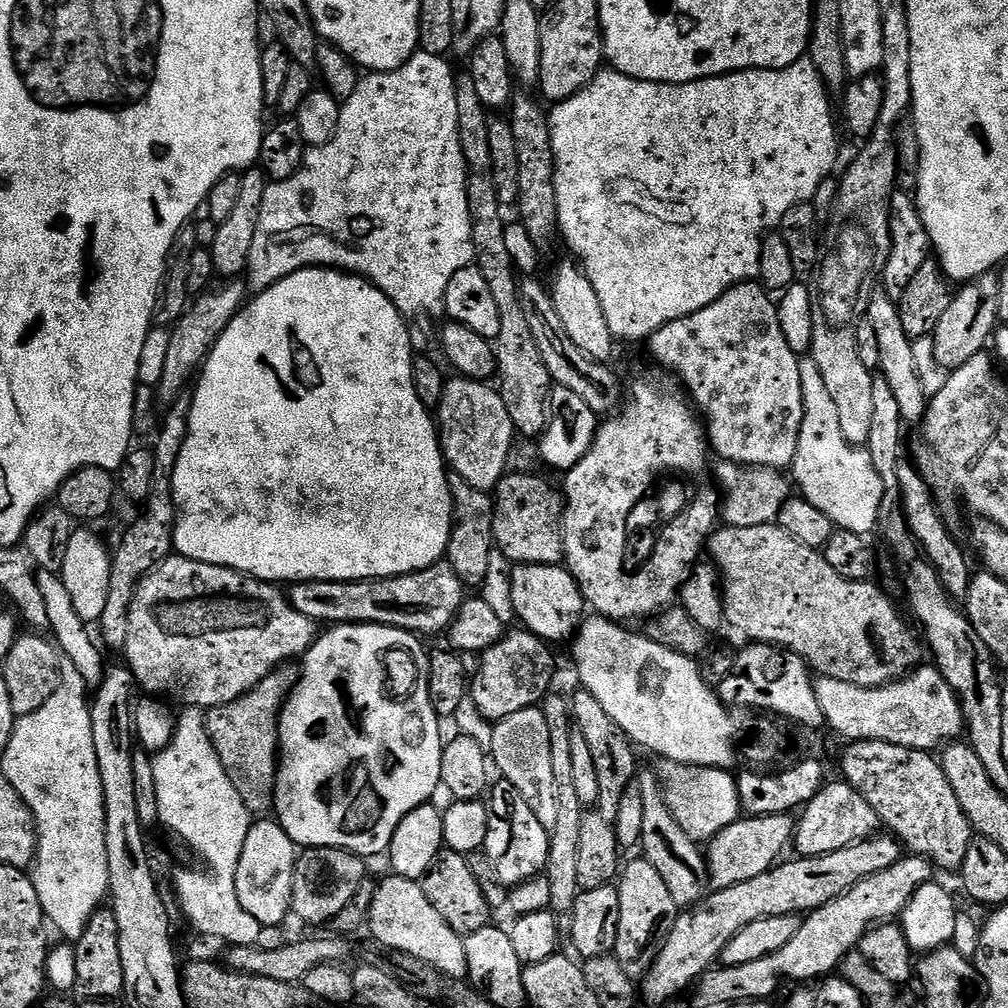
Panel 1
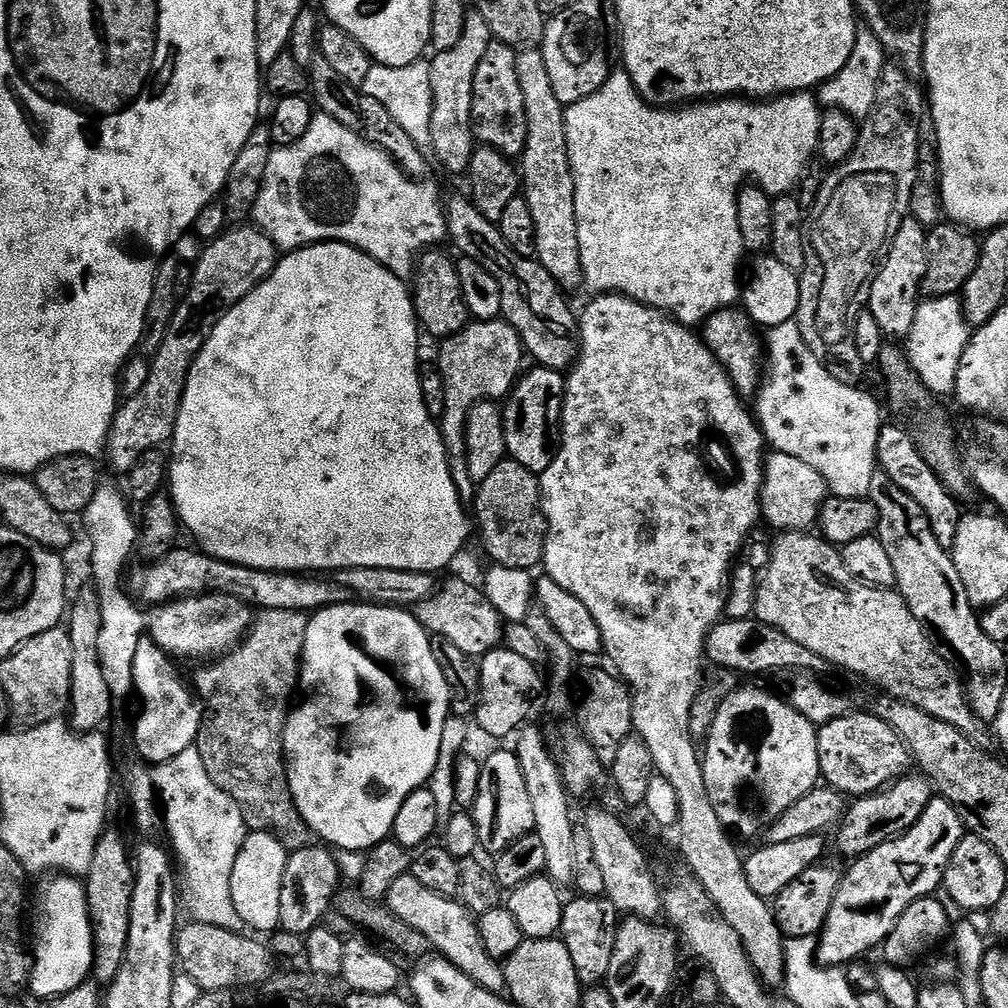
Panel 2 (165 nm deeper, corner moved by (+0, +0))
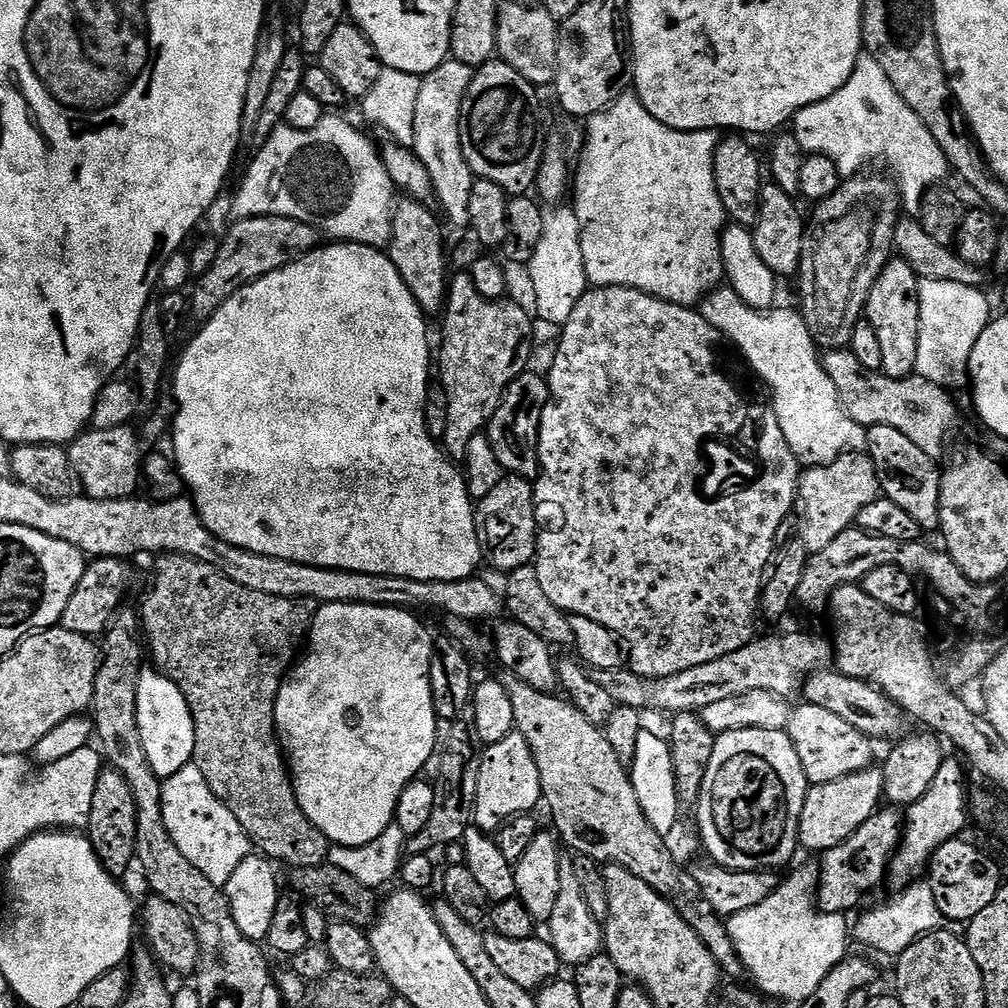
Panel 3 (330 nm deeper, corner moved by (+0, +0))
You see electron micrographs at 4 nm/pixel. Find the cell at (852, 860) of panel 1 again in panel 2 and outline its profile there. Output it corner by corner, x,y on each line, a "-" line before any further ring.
905,775
903,778
897,779
891,786
857,799
853,803
856,805
852,808
852,821
848,825
845,823
839,829
839,831
841,830
840,837
836,840
842,855
852,856
851,858
866,856
878,846
889,843
896,837
909,832
920,821
921,814
927,810
929,802
934,798
934,789
923,775
915,775

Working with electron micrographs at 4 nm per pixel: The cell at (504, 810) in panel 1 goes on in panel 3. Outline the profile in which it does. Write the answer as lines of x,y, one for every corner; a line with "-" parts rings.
513,730
502,742
487,745
480,754
478,770
478,798
474,802
474,824
489,834
499,832
503,824
515,816
531,813
532,807
541,803
540,779
534,754
522,738
522,734

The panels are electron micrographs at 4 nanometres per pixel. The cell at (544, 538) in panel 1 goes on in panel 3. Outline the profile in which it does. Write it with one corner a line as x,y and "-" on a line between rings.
504,474
494,490
478,500
475,509
476,533
485,565
507,574
535,561
536,497
533,485
525,477

